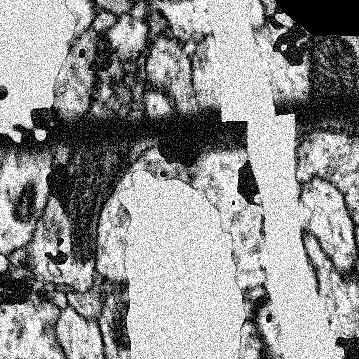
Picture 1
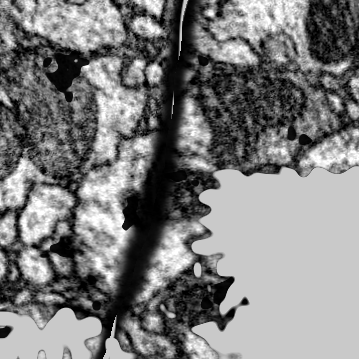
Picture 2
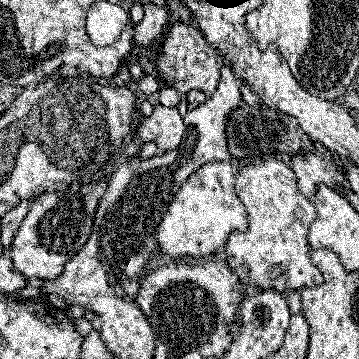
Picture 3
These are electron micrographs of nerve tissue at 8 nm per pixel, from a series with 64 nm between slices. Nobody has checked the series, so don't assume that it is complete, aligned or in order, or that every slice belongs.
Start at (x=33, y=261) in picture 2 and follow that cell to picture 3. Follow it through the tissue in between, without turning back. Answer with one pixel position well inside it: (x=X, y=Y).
(x=2, y=278)

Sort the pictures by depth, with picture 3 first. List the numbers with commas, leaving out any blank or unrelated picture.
3, 1, 2

